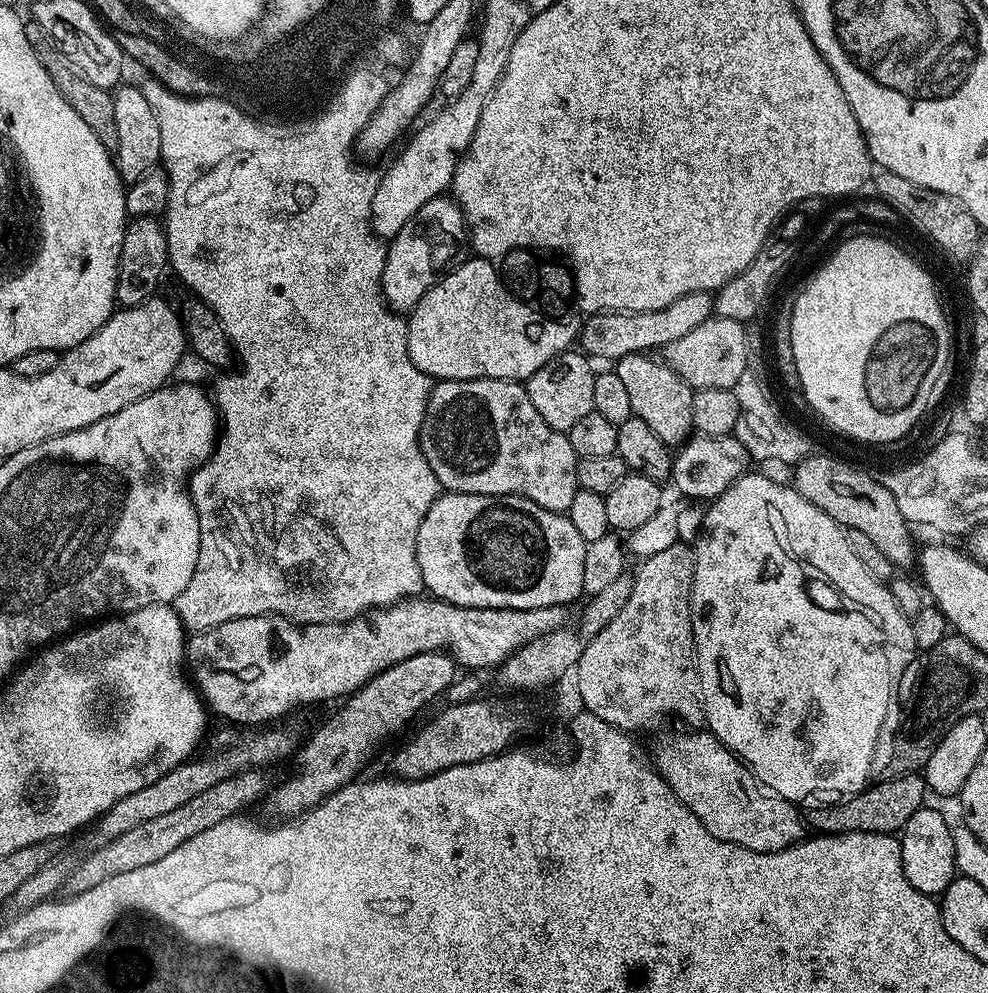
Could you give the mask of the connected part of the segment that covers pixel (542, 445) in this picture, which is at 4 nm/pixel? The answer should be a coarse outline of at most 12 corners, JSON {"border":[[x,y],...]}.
{"border":[[442,380],[424,418],[441,489],[567,513],[567,435],[514,380]]}

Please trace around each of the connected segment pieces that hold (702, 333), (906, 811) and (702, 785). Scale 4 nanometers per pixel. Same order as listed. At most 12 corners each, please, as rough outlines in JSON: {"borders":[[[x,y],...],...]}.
{"borders":[[[713,315],[670,342],[693,389],[735,389],[749,371],[741,321]],[[923,775],[816,808],[816,834],[899,833],[925,807]],[[707,730],[658,767],[719,840],[777,852],[805,835],[797,805]]]}

